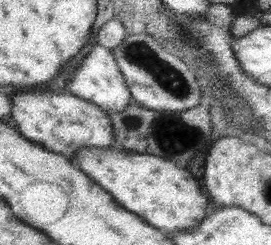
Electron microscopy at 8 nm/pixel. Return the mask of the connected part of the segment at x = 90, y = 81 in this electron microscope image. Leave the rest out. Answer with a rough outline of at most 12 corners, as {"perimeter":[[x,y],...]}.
{"perimeter":[[96,45],[65,87],[105,112],[134,103],[112,51]]}

